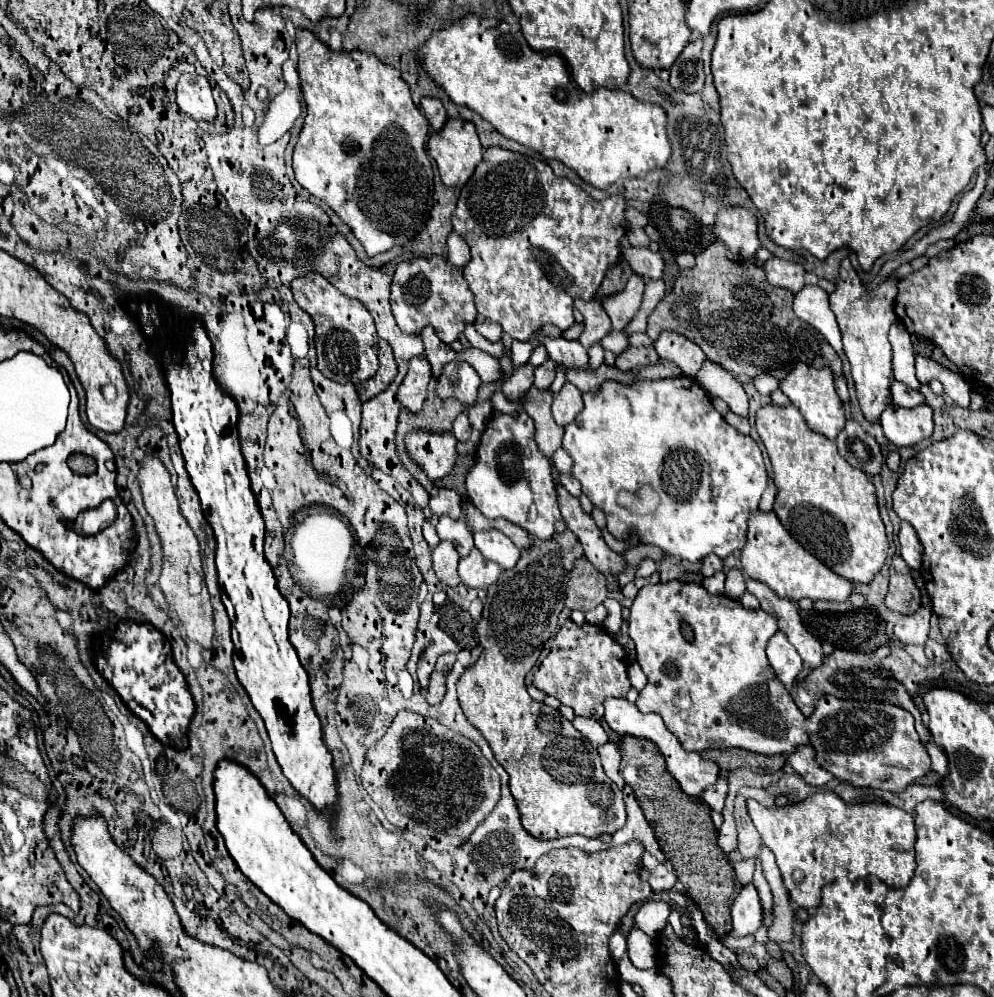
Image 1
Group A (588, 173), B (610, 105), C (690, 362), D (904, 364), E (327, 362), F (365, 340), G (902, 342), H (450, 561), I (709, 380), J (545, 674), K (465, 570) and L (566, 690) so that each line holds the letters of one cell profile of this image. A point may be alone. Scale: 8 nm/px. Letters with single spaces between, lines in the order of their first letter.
A B
C
D G
E F
H
I
J L
K

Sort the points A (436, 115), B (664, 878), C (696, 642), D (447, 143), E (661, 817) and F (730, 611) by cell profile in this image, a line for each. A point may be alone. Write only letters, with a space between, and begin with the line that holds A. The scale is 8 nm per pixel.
A
B
C F
D
E

